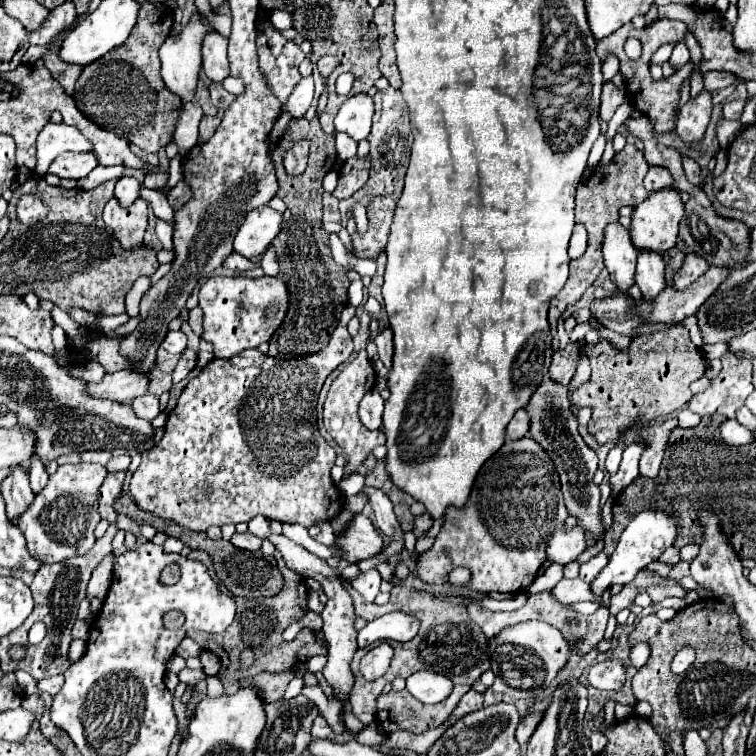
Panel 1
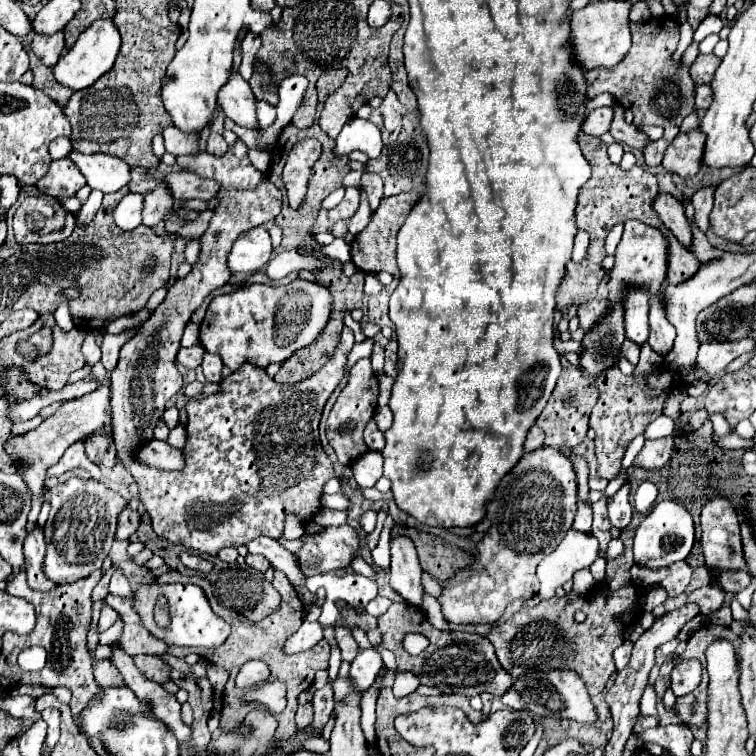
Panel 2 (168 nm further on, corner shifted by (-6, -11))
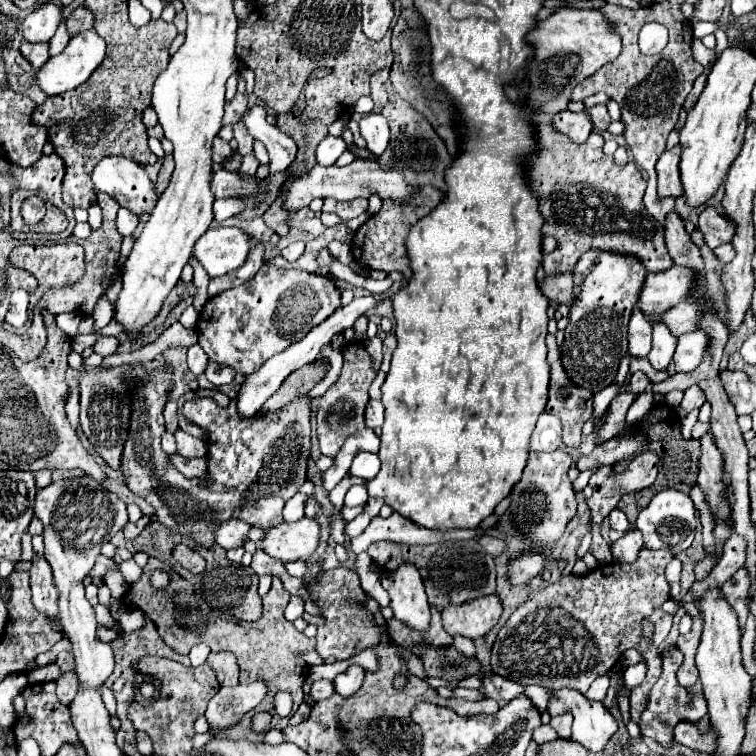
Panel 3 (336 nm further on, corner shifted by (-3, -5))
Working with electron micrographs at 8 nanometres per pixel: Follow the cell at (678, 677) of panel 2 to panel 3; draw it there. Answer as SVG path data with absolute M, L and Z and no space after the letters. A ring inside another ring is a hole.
M673 649L673 651L667 651L663 657L663 671L661 671L661 677L659 681L651 687L649 691L649 697L647 697L647 705L641 713L641 721L639 721L639 729L641 729L641 735L643 737L651 737L655 739L657 743L661 743L665 749L669 749L673 745L673 729L677 723L681 721L699 721L707 715L707 701L701 693L689 693L685 687L681 687L677 683L677 669L683 661L683 655L679 649Z

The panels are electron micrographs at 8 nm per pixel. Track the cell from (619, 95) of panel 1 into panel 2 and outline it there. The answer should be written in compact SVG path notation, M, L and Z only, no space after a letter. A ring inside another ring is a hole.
M600 107L600 109L594 109L594 111L588 113L588 119L584 121L582 131L584 131L586 135L600 137L600 135L604 135L604 133L610 131L612 117L614 117L612 107Z

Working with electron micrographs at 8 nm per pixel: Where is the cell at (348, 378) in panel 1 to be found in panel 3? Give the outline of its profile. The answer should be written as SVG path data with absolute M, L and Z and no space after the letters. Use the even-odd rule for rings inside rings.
M347 343L343 347L343 369L335 385L327 389L327 393L317 401L317 439L319 439L319 451L323 455L333 457L337 449L341 449L343 441L353 435L357 429L365 427L365 407L369 403L367 389L377 377L377 371L373 369L373 359L367 353L363 343Z

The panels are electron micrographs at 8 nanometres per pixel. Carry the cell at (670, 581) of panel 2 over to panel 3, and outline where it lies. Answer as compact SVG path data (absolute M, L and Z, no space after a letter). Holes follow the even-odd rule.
M641 547L633 563L599 565L585 577L569 573L557 583L545 585L499 629L491 653L491 671L499 677L521 683L523 687L569 687L585 693L589 685L605 675L627 649L636 649L647 665L645 680L630 694L630 716L639 724L646 705L642 703L647 703L649 691L661 675L657 647L671 629L671 615L661 611L661 605L669 599L665 565L671 559L673 555L669 551L649 551ZM645 619L655 625L651 641L643 635L641 621Z

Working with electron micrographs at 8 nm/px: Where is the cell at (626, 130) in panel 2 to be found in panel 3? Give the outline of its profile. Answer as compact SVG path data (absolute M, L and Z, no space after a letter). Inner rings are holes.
M605 105L585 107L585 111L589 113L589 117L591 117L591 121L593 121L593 127L595 127L595 129L605 131L605 129L607 129L607 125L611 123L611 121L609 121L609 113L605 113Z

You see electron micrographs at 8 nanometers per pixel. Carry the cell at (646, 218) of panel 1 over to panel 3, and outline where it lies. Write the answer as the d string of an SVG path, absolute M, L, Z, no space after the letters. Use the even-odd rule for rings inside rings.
M601 253L597 265L585 277L579 295L571 303L569 325L561 343L563 369L577 387L599 393L615 381L619 361L627 355L627 323L645 275L645 267L635 257Z

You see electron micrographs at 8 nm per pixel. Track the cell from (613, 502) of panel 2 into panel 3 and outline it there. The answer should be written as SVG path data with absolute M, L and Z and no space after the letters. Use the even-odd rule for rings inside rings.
M613 509L609 513L609 523L611 523L611 529L615 529L615 531L627 531L629 529L629 521L627 521L625 513L619 509Z

